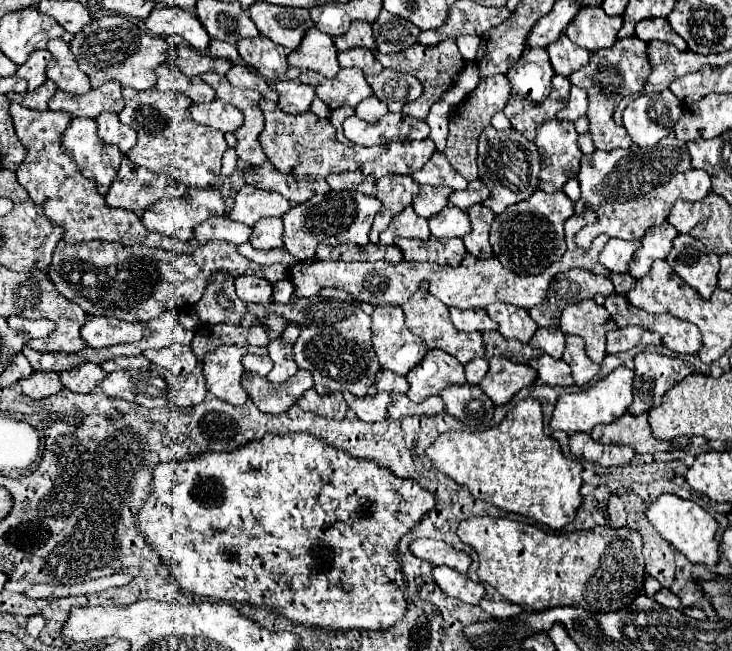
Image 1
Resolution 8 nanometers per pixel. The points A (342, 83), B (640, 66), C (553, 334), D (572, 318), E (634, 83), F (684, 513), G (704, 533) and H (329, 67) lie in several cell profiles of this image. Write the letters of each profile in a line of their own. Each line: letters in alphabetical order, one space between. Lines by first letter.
A
B E
C
D
F G
H

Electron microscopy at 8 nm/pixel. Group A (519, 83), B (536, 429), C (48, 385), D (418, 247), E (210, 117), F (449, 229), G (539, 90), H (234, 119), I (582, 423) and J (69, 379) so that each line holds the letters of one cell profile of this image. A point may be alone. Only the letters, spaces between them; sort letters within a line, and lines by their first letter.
A G
B
C
D
E H
F
I
J

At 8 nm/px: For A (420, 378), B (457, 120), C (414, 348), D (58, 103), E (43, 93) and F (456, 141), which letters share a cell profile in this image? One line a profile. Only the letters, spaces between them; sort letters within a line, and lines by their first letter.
A
B F
C
D
E

